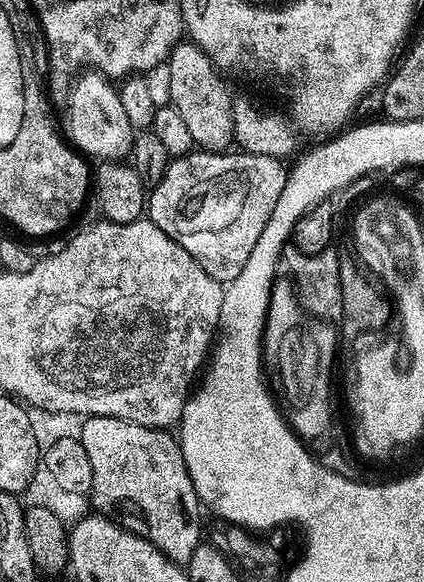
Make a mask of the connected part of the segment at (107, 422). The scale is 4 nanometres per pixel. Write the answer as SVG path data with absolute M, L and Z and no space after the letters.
M88 417L81 422L82 433L80 432L80 440L84 443L84 451L88 451L88 459L92 462L92 487L88 494L88 501L91 506L94 505L99 514L109 515L118 524L132 531L136 535L140 535L146 541L152 542L154 546L165 555L170 561L174 561L180 566L187 566L192 559L192 551L196 551L198 545L203 544L202 537L202 513L204 514L203 506L198 500L198 492L192 483L192 479L188 475L188 467L184 463L184 455L182 447L177 440L165 429L149 429L140 423L132 423L124 419L116 419L115 417Z

